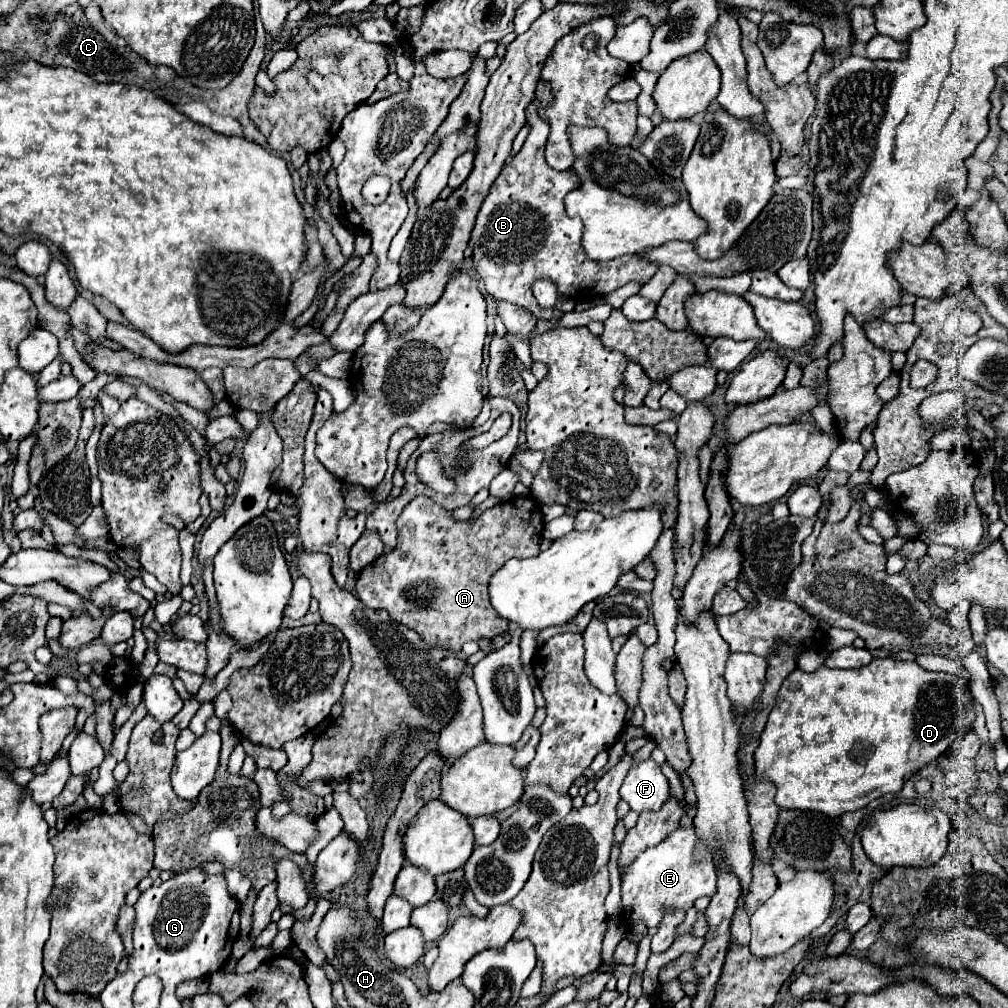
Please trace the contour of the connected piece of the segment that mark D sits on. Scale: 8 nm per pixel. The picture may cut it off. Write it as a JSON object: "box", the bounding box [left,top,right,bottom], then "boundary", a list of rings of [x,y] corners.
{"box":[755,659,975,817],"boundary":[[[873,659],[869,665],[859,667],[859,669],[829,669],[829,667],[819,667],[813,673],[805,673],[801,669],[795,669],[785,681],[783,689],[777,693],[777,705],[769,713],[767,727],[761,735],[761,743],[755,749],[755,775],[763,777],[765,781],[771,781],[777,787],[775,803],[779,809],[799,809],[799,811],[819,811],[827,817],[841,817],[847,811],[857,811],[869,805],[873,799],[885,795],[885,793],[899,793],[903,783],[915,775],[919,769],[923,769],[929,761],[937,759],[943,755],[957,739],[959,733],[963,733],[969,723],[975,719],[973,715],[973,699],[967,689],[967,683],[955,675],[949,673],[933,673],[925,671],[917,663],[909,661],[895,661],[895,659]]]}

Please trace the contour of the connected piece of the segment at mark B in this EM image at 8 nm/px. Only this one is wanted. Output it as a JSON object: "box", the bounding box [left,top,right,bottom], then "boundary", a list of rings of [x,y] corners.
{"box":[469,79,659,321],"boundary":[[[539,79],[535,101],[531,101],[527,107],[527,123],[531,125],[531,133],[523,149],[513,157],[511,163],[503,167],[501,175],[491,185],[469,241],[473,249],[475,271],[485,283],[487,293],[497,301],[521,305],[521,309],[533,313],[537,321],[555,321],[555,317],[561,317],[561,311],[539,309],[535,297],[531,295],[531,283],[535,279],[551,279],[557,283],[559,295],[597,299],[629,281],[647,283],[659,269],[657,263],[647,261],[641,255],[627,255],[609,263],[591,261],[587,257],[581,247],[581,219],[567,217],[563,205],[563,197],[571,189],[579,187],[579,177],[573,169],[551,169],[543,157],[543,145],[547,143],[549,129],[547,121],[539,117],[539,105],[547,105],[547,101],[551,101],[551,85]]]}

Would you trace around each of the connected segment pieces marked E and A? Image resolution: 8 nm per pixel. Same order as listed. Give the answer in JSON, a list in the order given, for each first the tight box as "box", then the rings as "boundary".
[{"box":[621,827,717,927],"boundary":[[[679,827],[673,831],[663,843],[657,847],[645,849],[633,865],[625,867],[625,875],[621,881],[621,899],[623,899],[623,913],[627,921],[645,921],[647,927],[657,927],[663,919],[665,909],[691,909],[693,901],[715,893],[717,873],[713,861],[707,857],[703,861],[695,861],[695,847],[699,847],[695,827]]]},{"box":[357,497,543,653],"boundary":[[[415,497],[401,517],[397,519],[399,543],[391,553],[377,557],[369,563],[357,579],[357,595],[371,609],[385,609],[389,617],[401,625],[407,625],[427,645],[441,649],[451,649],[459,653],[463,643],[493,639],[507,631],[507,621],[503,621],[491,601],[489,601],[489,579],[491,573],[499,571],[503,563],[511,557],[533,557],[539,553],[539,541],[543,535],[543,515],[539,503],[531,497],[513,497],[507,503],[501,503],[493,509],[483,511],[475,521],[455,521],[449,511],[439,507],[429,497]]]}]

